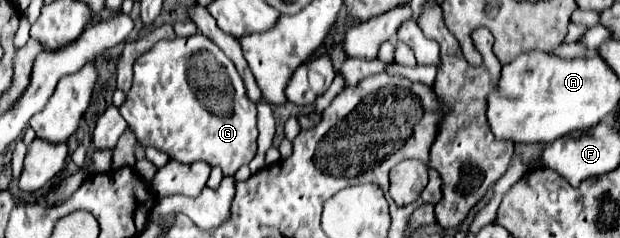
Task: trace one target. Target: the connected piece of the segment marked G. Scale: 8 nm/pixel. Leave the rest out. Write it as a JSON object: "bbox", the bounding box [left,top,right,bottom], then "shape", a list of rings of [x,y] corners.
{"bbox":[119,33,257,175],"shape":[[[201,33],[185,39],[159,41],[151,51],[143,53],[133,65],[133,85],[119,111],[141,147],[155,147],[181,163],[205,161],[211,167],[219,165],[223,175],[235,175],[235,171],[241,165],[247,165],[257,151],[257,109],[247,101],[243,79],[235,65],[223,57],[223,51]]]}

